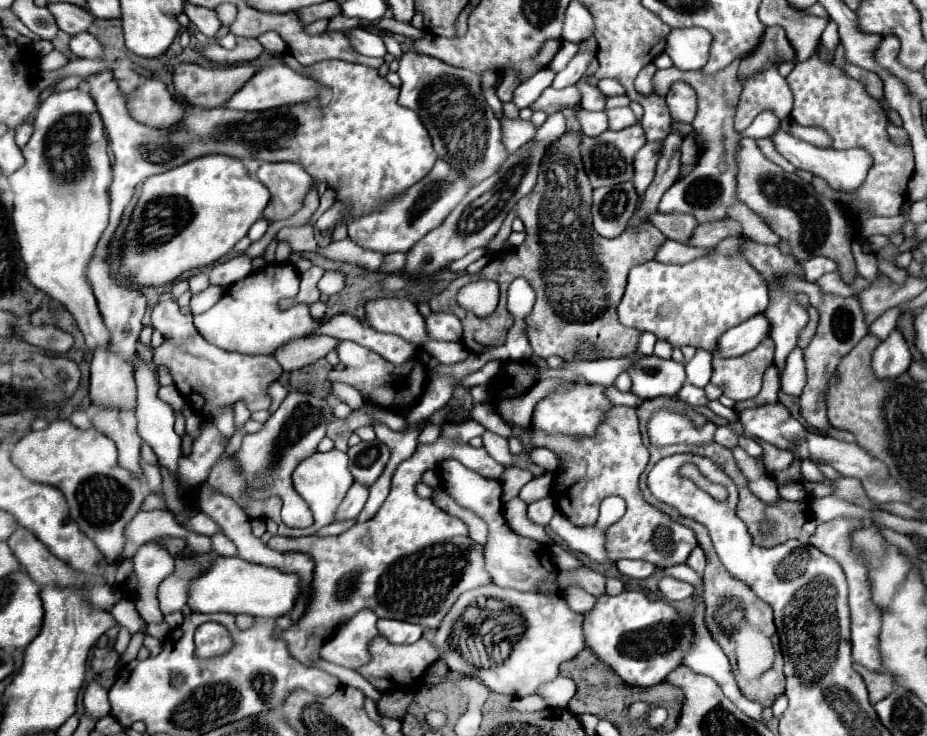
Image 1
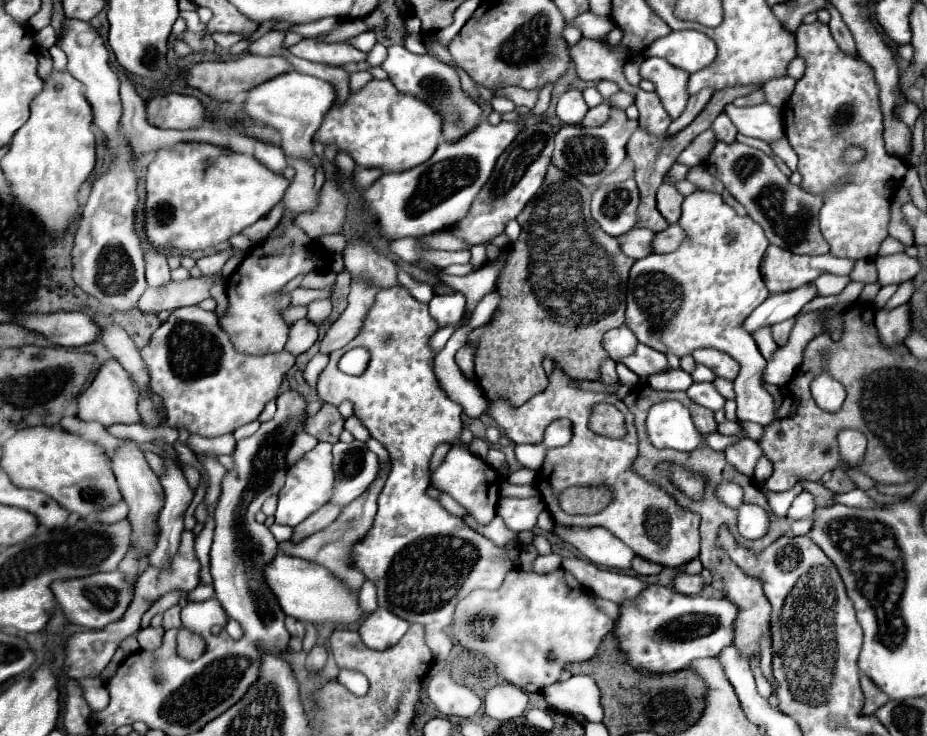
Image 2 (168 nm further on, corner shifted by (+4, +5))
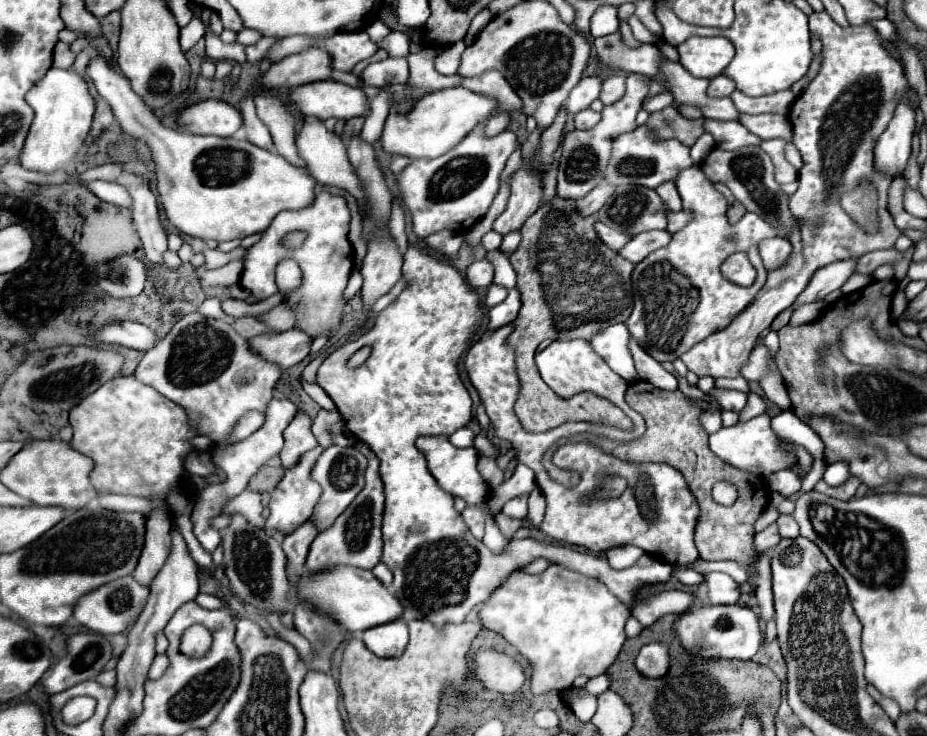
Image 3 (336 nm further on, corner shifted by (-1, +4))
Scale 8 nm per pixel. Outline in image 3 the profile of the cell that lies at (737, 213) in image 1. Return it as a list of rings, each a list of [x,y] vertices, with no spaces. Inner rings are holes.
[[[717,183],[715,189],[717,189],[719,193],[723,193],[725,199],[727,199],[727,203],[729,203],[729,209],[727,209],[727,219],[729,219],[729,223],[737,223],[737,219],[741,219],[741,217],[747,213],[747,209],[731,195],[731,191],[729,191],[725,185]]]

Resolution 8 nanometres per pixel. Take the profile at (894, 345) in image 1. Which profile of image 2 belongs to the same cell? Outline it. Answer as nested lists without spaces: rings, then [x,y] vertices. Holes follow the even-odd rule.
[[[910,304],[898,306],[894,310],[878,310],[876,312],[876,330],[880,342],[890,348],[904,344],[906,336],[910,334]]]

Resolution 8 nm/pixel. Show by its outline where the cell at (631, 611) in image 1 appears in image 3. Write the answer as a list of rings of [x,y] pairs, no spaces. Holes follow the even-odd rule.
[[[711,605],[711,607],[689,607],[675,621],[675,633],[681,639],[683,647],[697,657],[713,659],[753,659],[753,655],[763,645],[763,635],[759,627],[759,617],[743,605]]]

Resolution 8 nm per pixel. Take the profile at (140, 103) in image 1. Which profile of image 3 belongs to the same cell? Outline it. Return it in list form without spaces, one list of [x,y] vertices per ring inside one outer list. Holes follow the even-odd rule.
[[[209,99],[187,107],[179,115],[179,125],[183,131],[193,135],[233,137],[235,131],[243,125],[243,115],[239,109],[225,101]]]

